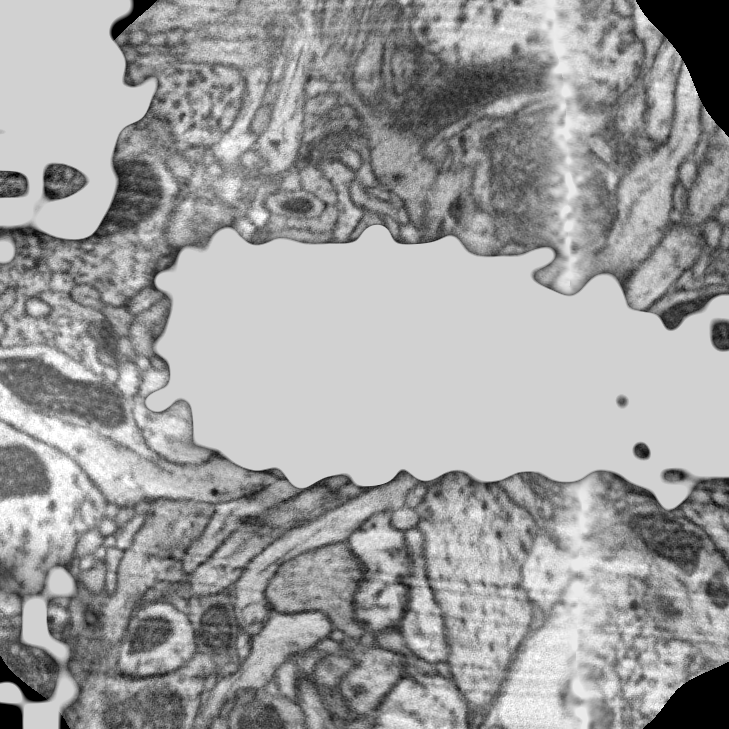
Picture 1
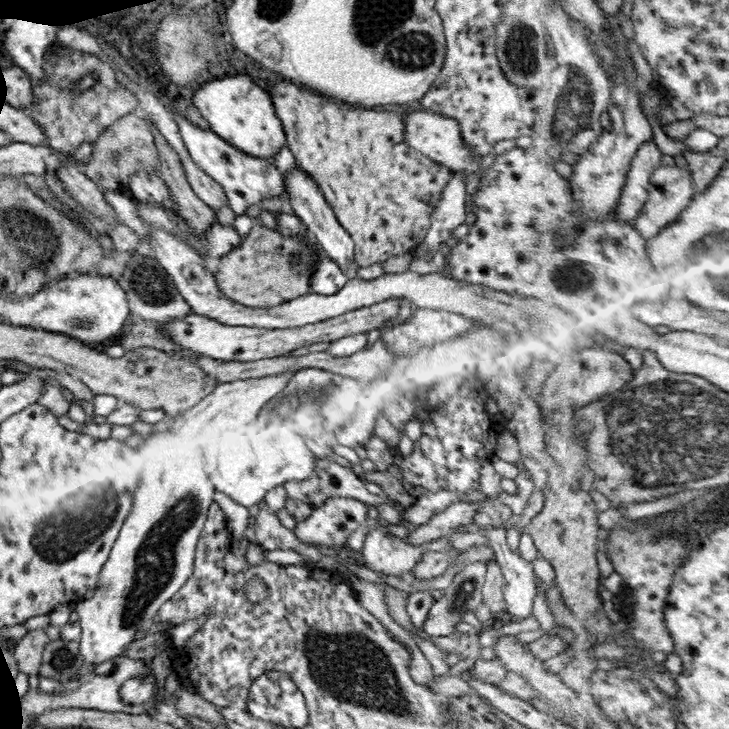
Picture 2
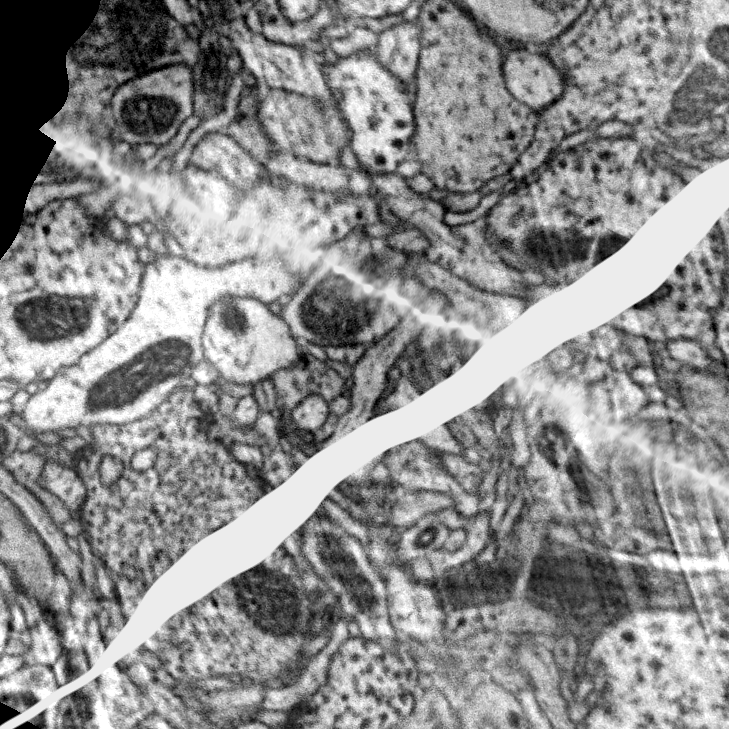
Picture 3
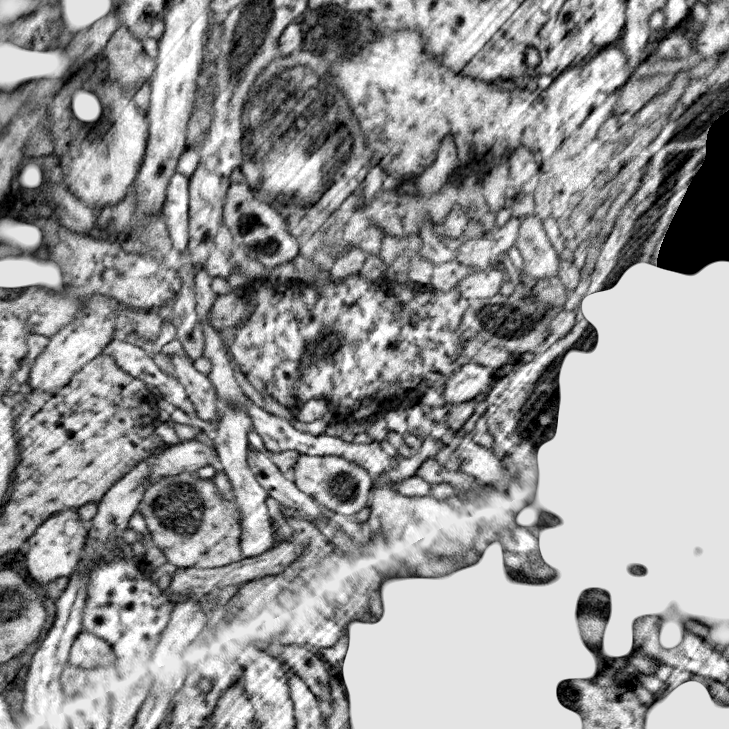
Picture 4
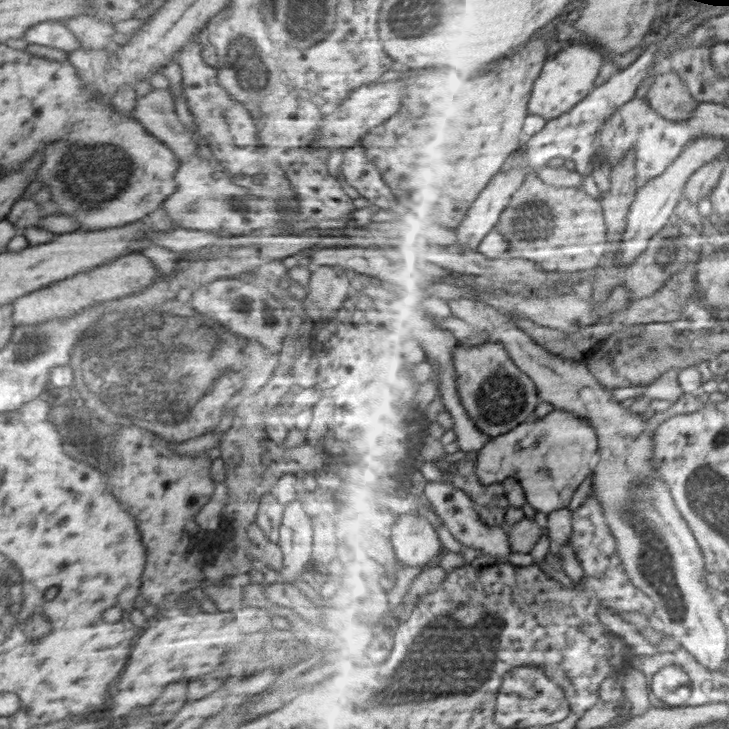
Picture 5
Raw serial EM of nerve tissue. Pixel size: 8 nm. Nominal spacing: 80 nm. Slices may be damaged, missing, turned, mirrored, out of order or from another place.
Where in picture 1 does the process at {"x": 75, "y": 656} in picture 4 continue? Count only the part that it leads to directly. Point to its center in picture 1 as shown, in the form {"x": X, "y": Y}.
{"x": 265, "y": 727}

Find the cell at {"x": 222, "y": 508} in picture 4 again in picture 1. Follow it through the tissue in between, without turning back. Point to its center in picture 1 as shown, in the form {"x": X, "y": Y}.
{"x": 317, "y": 579}

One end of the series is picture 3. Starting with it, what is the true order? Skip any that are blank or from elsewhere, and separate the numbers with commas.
3, 1, 2, 5, 4

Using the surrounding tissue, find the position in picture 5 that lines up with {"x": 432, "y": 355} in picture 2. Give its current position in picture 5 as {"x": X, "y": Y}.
{"x": 381, "y": 285}

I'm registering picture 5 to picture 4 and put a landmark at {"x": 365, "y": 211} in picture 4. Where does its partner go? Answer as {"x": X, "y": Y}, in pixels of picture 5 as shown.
{"x": 244, "y": 424}

